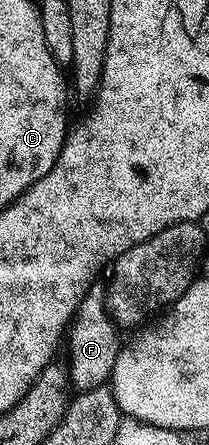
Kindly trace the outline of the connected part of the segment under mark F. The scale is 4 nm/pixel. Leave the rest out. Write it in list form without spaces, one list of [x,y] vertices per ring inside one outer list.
[[[96,283],[87,292],[85,299],[81,299],[65,337],[65,349],[67,345],[65,365],[69,370],[70,384],[76,390],[96,389],[110,382],[113,363],[117,363],[117,355],[121,348],[118,332],[120,333],[120,330],[107,312],[104,286]]]

